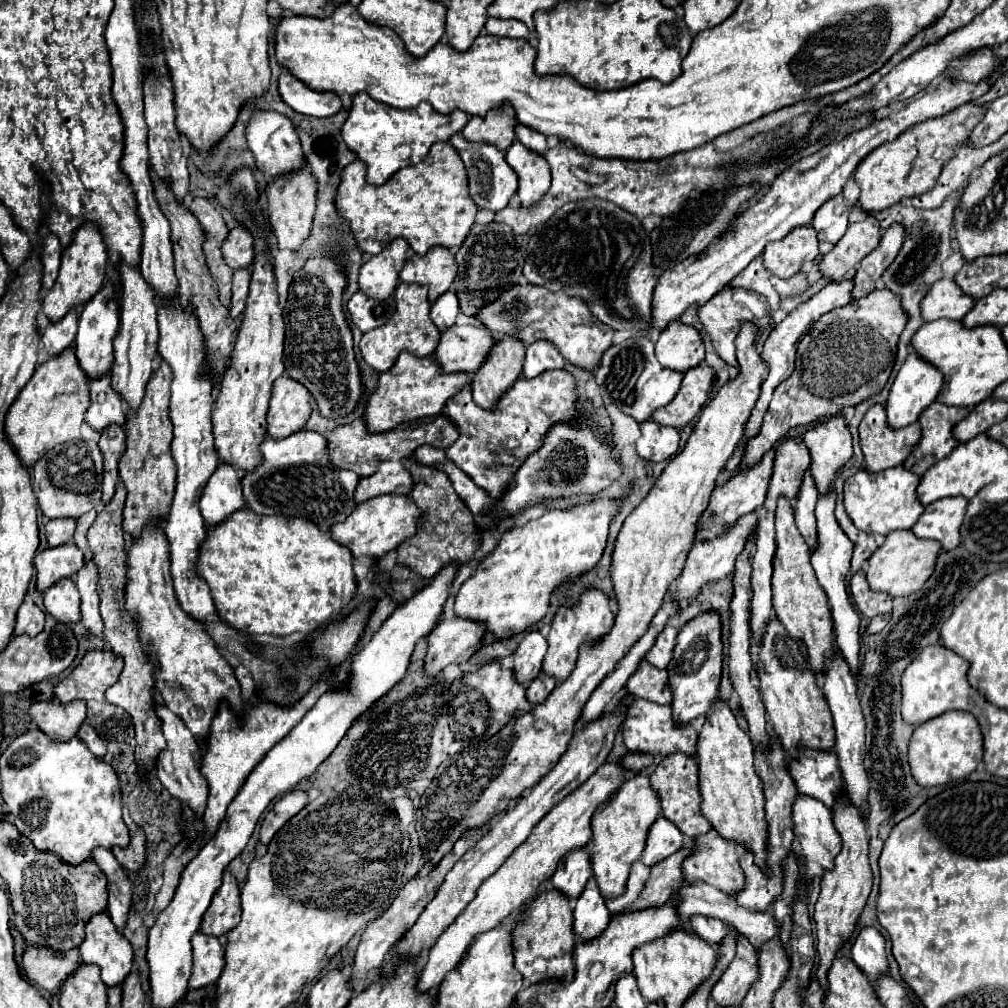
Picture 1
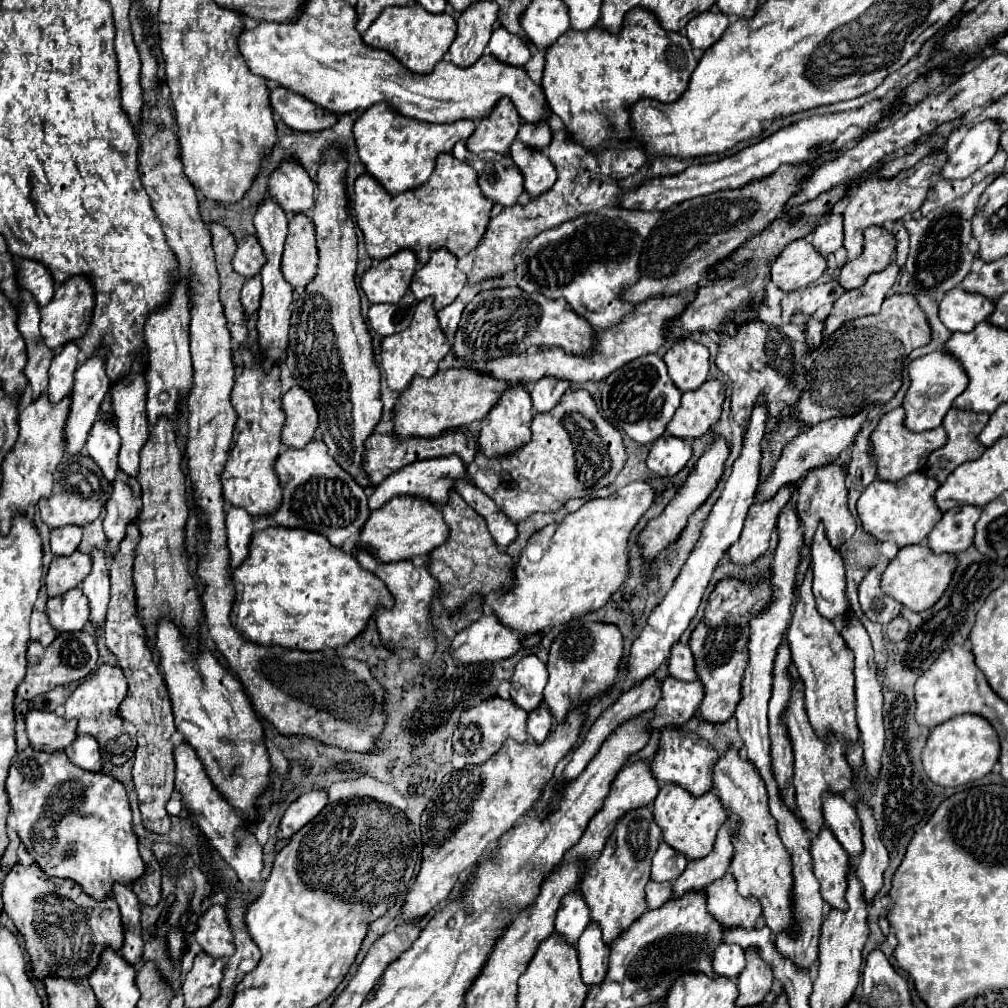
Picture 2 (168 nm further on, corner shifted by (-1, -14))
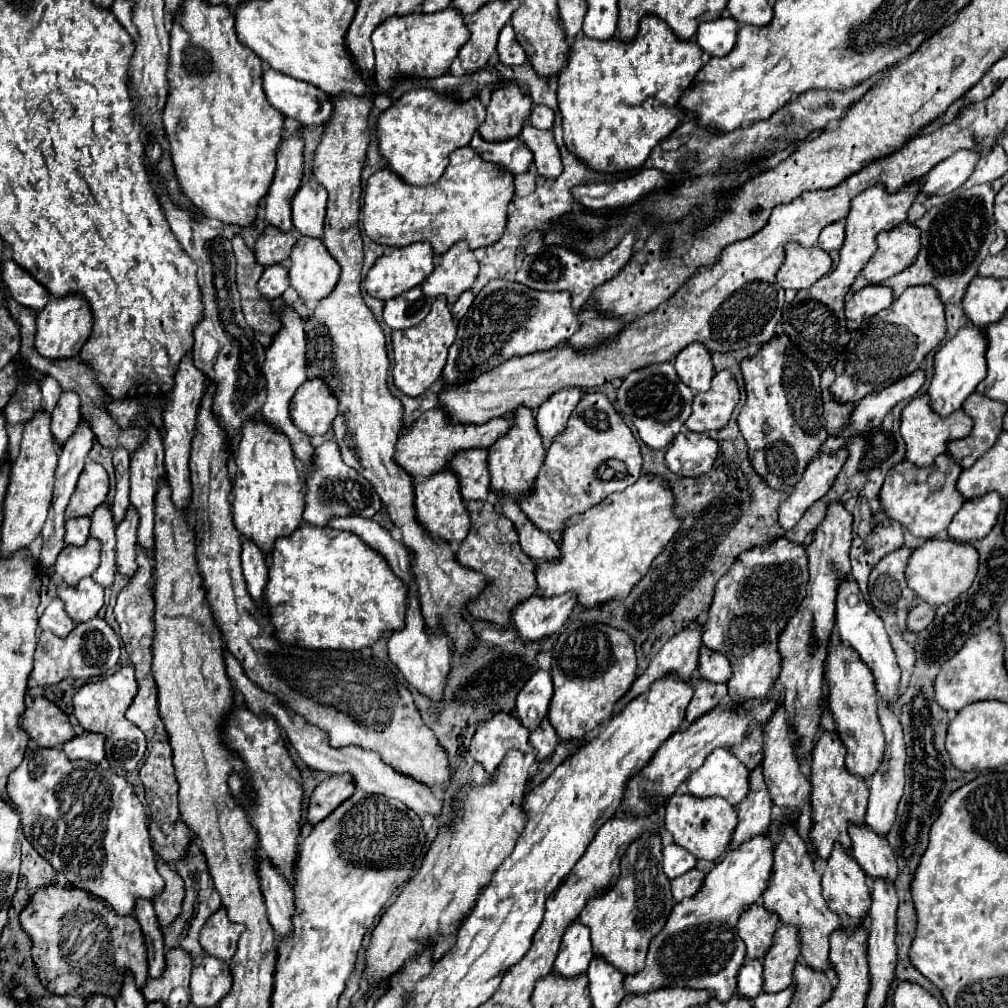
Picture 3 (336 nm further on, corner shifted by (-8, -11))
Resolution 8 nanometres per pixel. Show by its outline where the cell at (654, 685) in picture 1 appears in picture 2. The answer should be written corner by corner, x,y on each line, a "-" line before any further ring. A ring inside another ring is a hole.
667,677
661,685
661,701
657,703
657,719
653,721
655,729
685,725
699,709
705,697
701,681
685,683
675,677

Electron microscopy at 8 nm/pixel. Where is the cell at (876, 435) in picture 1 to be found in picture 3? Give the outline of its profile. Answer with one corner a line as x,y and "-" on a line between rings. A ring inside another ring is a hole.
926,394
912,398
904,406
904,412
900,416
900,434
906,442
906,460
920,466
920,468
930,466
936,460
936,456
946,452
946,446
950,440
964,438
964,436
968,436
970,430
972,430
972,420
968,420
968,416
962,410
952,412
948,418
940,418
938,414
934,414
930,410

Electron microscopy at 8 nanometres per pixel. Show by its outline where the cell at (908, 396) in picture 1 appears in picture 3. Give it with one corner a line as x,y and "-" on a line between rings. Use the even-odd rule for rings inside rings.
978,326
960,328
960,332
934,354
934,374
932,374
926,394
930,396
930,408
938,416
948,418
954,410
960,410
962,402
974,392
978,382
984,380
986,376
984,354
986,354
986,338
984,338
982,328

